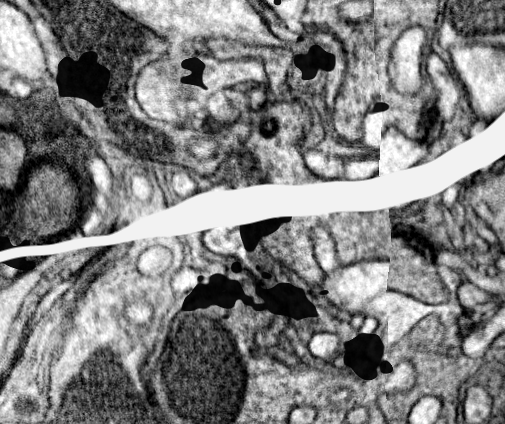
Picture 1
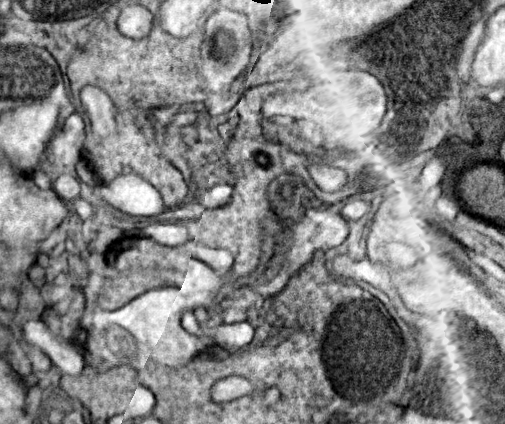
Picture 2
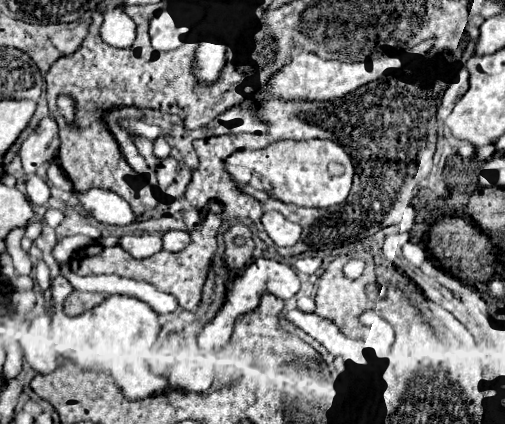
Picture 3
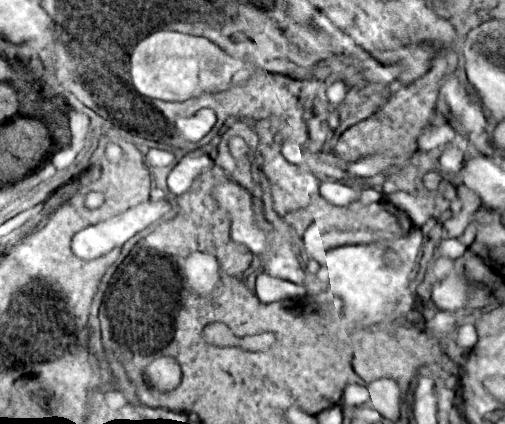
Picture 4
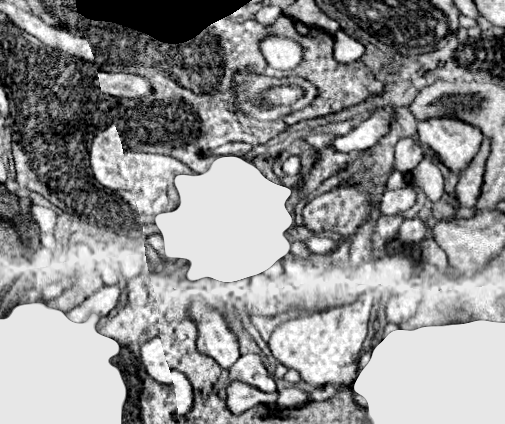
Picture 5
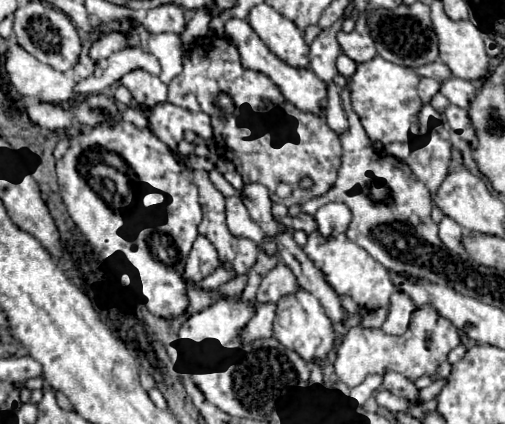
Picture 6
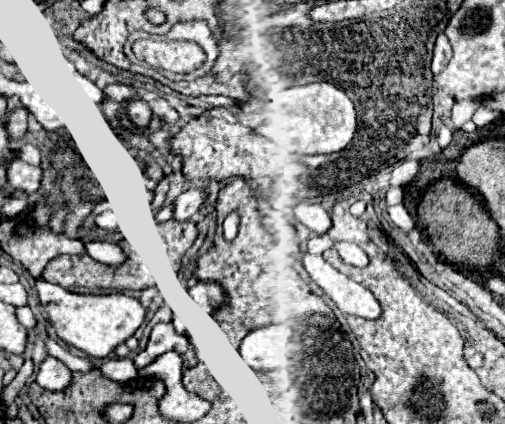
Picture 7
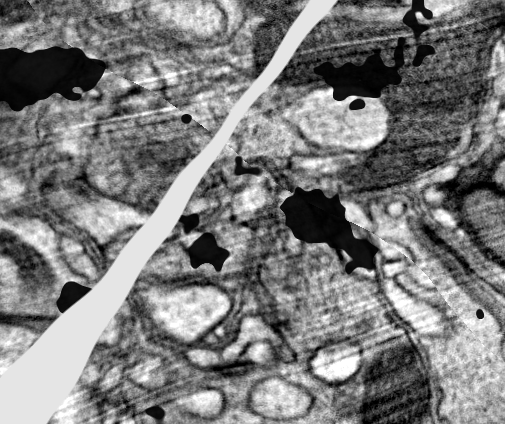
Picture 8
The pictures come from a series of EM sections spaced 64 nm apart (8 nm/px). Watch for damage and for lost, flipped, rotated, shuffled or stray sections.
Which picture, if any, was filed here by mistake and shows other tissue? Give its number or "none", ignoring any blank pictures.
6

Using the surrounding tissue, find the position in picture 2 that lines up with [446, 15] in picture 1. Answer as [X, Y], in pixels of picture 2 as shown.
[58, 77]

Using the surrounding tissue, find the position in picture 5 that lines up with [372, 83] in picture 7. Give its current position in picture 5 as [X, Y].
[69, 121]

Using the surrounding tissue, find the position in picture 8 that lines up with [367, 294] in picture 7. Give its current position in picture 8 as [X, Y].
[440, 313]

